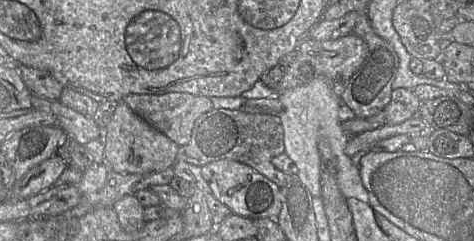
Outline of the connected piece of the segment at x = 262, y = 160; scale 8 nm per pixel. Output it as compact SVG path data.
M213 108L211 111L201 115L197 119L189 143L179 147L177 160L185 161L200 167L220 159L236 160L249 165L281 188L296 179L296 176L284 173L272 164L272 159L284 151L284 130L278 114L250 114L243 110Z

